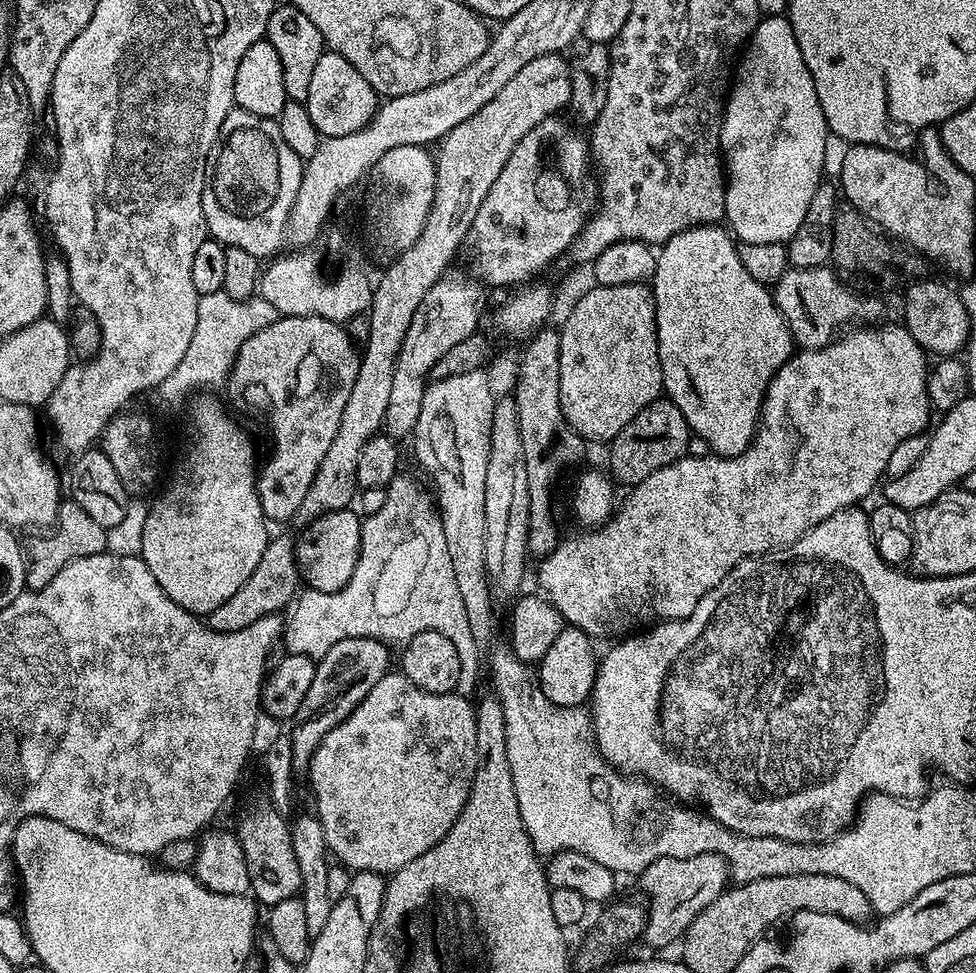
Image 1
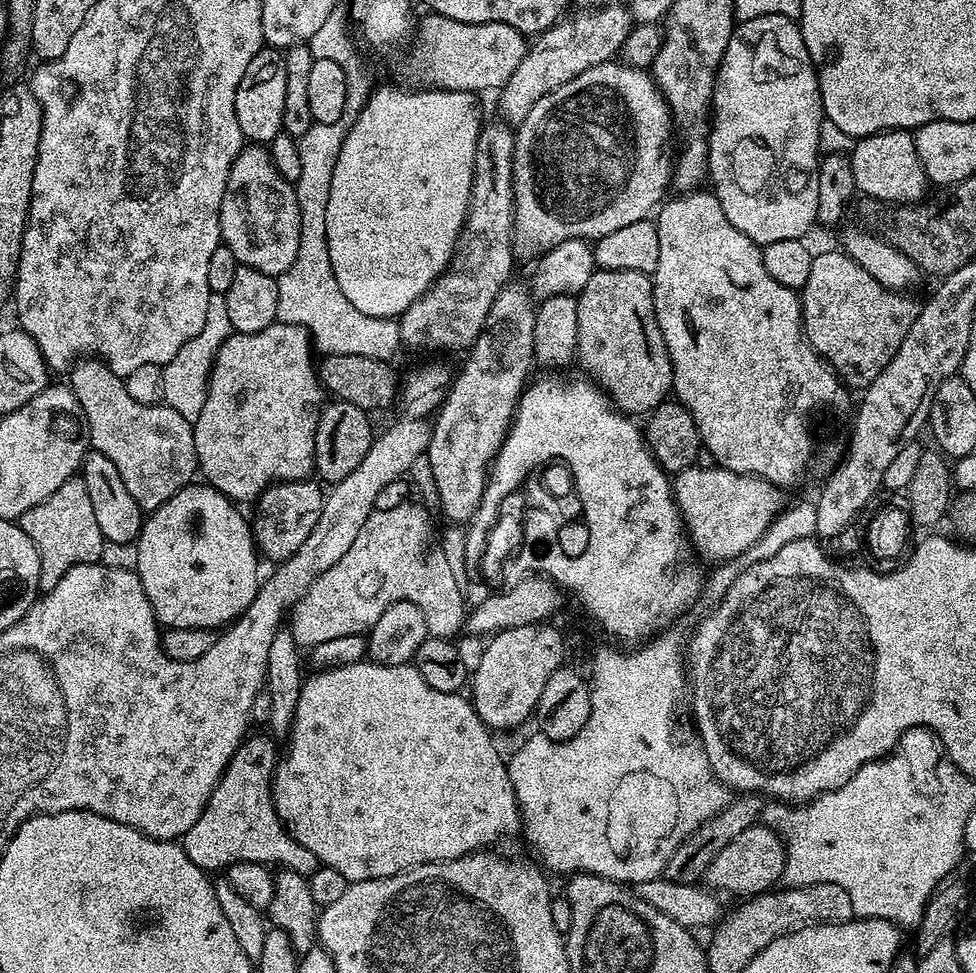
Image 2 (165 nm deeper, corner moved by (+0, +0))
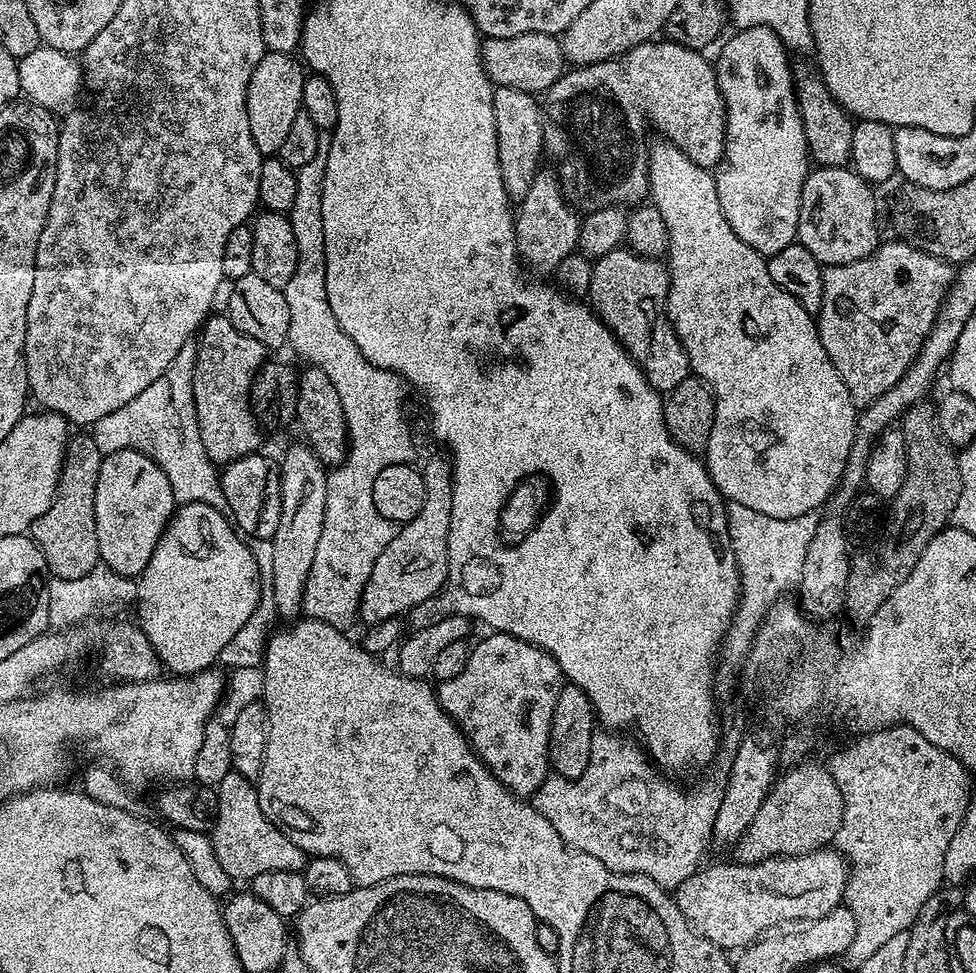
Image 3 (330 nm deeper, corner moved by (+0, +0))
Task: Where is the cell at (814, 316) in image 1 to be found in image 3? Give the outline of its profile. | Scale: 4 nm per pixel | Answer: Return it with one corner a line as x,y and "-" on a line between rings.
899,239
881,243
865,260
849,264
829,264
824,268
822,306
818,313
818,327
822,346
830,354
830,362
838,370
850,398
857,406
874,402
890,390
920,353
924,340
934,326
942,302
952,285
953,265
947,260
926,254
912,244

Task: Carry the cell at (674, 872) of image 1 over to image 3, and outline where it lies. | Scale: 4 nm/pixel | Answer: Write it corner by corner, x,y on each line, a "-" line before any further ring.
814,767
800,768
787,779
777,779
766,794
754,822
734,845
735,859
742,864
773,860
779,856
801,856
827,849
842,826
844,799
831,771

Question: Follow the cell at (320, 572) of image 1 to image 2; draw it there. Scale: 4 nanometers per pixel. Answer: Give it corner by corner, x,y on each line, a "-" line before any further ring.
311,479
285,480
278,484
271,484
268,489
255,501
254,507
260,513
256,521
251,521
250,527
256,546
261,557
271,562
283,562
292,557
310,538
310,530
318,522
318,514
322,514
325,489
319,483
312,484

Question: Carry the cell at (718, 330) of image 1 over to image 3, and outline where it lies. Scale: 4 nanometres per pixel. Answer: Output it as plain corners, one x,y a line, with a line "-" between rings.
653,143
648,150
648,190
651,203
662,214
668,231
668,320
686,350
691,375
705,380
716,400
714,430
710,430
710,442
702,453
704,467
708,469
714,486
728,504
747,506
750,510
758,510
758,514
770,514
770,518
798,518
815,513
815,508
823,509
832,499
833,492
840,487
850,450
856,441
858,406
850,398
834,362
830,362
826,346
822,346
820,330
813,313
806,311
794,298
790,298
790,294
786,294
786,290
782,290
782,286
778,286
778,282
770,278
767,259
746,246
746,242
742,242
742,238
738,238
738,234
730,230
730,222
726,222
726,214
722,214
722,202
718,202
715,175
709,169
698,166
698,162
690,162
688,155
677,144
660,143

